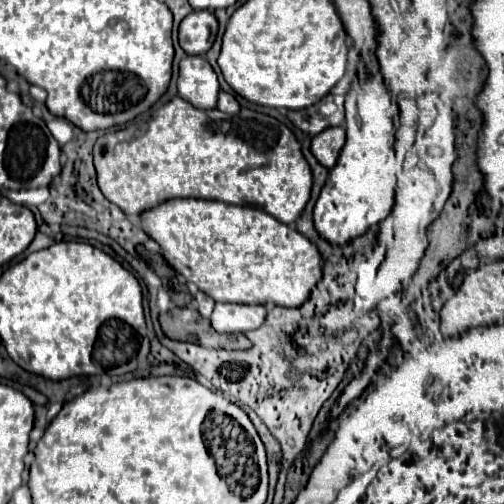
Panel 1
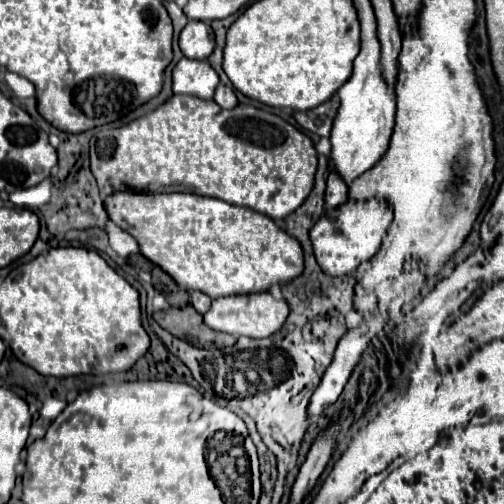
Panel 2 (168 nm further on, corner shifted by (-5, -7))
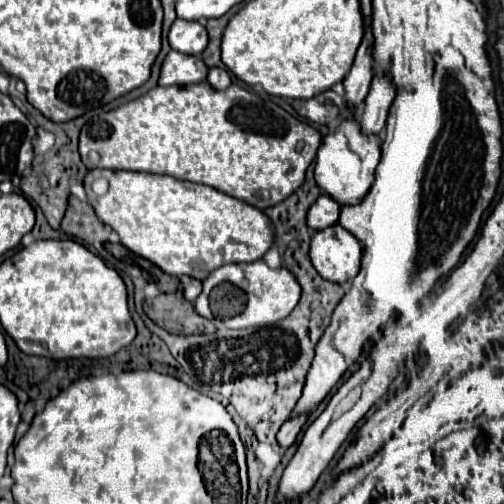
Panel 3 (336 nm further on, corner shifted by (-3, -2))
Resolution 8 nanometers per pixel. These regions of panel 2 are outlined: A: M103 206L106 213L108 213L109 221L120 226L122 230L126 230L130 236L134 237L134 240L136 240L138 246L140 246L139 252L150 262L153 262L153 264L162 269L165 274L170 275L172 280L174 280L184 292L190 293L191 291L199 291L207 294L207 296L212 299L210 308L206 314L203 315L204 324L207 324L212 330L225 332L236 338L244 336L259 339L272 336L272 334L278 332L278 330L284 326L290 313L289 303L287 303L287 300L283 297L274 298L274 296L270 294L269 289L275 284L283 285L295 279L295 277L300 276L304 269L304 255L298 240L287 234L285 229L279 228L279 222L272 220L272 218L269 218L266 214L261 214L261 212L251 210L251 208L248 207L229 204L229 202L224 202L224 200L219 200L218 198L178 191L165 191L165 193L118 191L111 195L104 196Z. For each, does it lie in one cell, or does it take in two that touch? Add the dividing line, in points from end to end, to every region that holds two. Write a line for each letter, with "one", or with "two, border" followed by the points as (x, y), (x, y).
A: two, border (268, 291), (263, 290), (251, 294), (222, 295), (212, 299)

